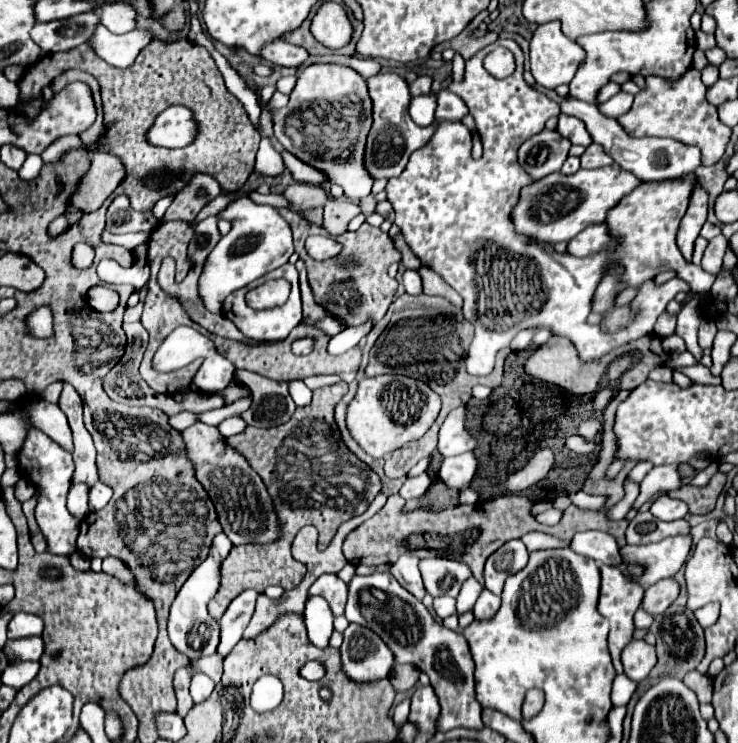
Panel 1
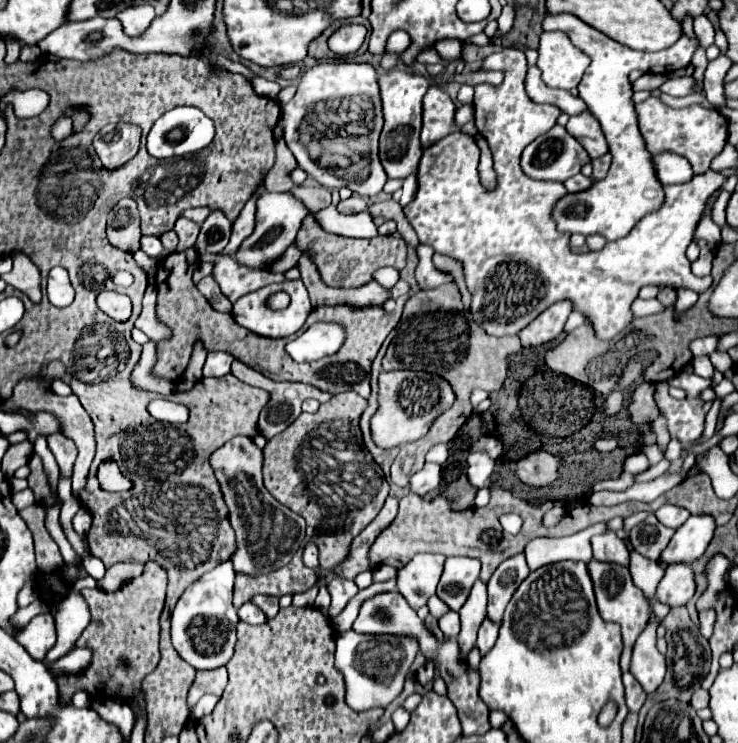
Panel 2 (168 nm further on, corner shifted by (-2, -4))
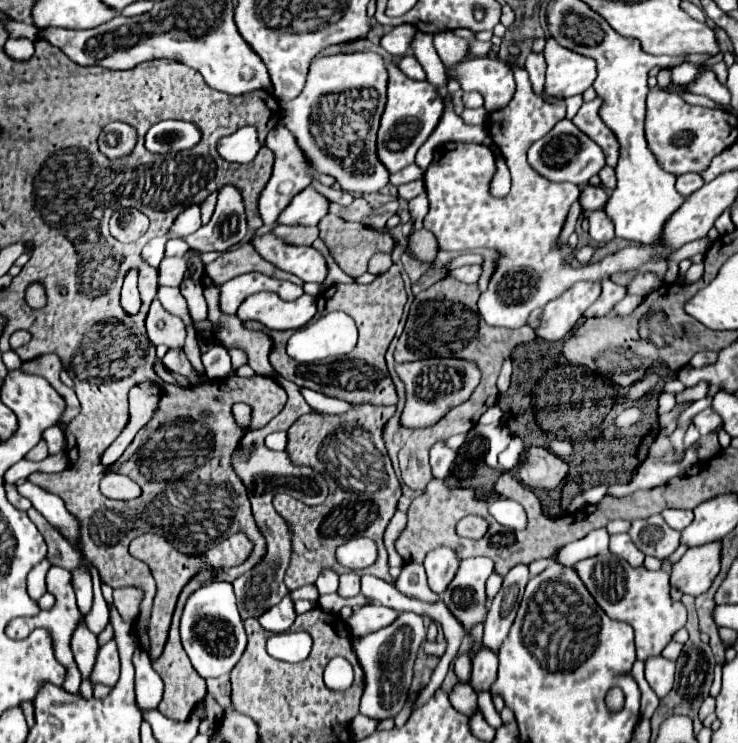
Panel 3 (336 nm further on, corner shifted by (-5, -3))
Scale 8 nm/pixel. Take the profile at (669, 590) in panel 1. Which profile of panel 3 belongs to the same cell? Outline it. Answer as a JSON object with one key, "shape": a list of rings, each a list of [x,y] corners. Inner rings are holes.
{"shape":[[[720,542],[688,548],[686,554],[672,566],[670,586],[682,594],[704,594],[720,572]]]}

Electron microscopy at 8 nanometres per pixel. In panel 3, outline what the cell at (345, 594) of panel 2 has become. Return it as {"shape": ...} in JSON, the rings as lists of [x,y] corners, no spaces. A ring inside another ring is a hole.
{"shape":[[[350,572],[350,574],[342,574],[340,576],[340,586],[338,586],[338,594],[342,598],[352,598],[360,594],[360,576]]]}

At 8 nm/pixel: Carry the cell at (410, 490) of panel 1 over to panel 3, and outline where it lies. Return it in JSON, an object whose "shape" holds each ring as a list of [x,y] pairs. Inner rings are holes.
{"shape":[[[438,442],[430,450],[430,466],[432,466],[432,476],[434,478],[446,478],[452,462],[456,458],[456,452],[446,448],[444,442]]]}

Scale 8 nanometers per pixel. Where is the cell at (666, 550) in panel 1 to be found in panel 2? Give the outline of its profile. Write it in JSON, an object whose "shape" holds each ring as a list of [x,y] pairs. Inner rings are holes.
{"shape":[[[691,515],[669,541],[661,559],[665,563],[691,563],[699,559],[715,533],[715,519],[711,515]]]}

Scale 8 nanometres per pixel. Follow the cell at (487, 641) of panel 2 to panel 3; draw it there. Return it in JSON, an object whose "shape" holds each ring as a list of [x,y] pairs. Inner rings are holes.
{"shape":[[[482,646],[474,660],[472,660],[472,688],[474,690],[488,690],[490,684],[494,682],[496,668],[498,668],[498,654],[492,648]]]}

